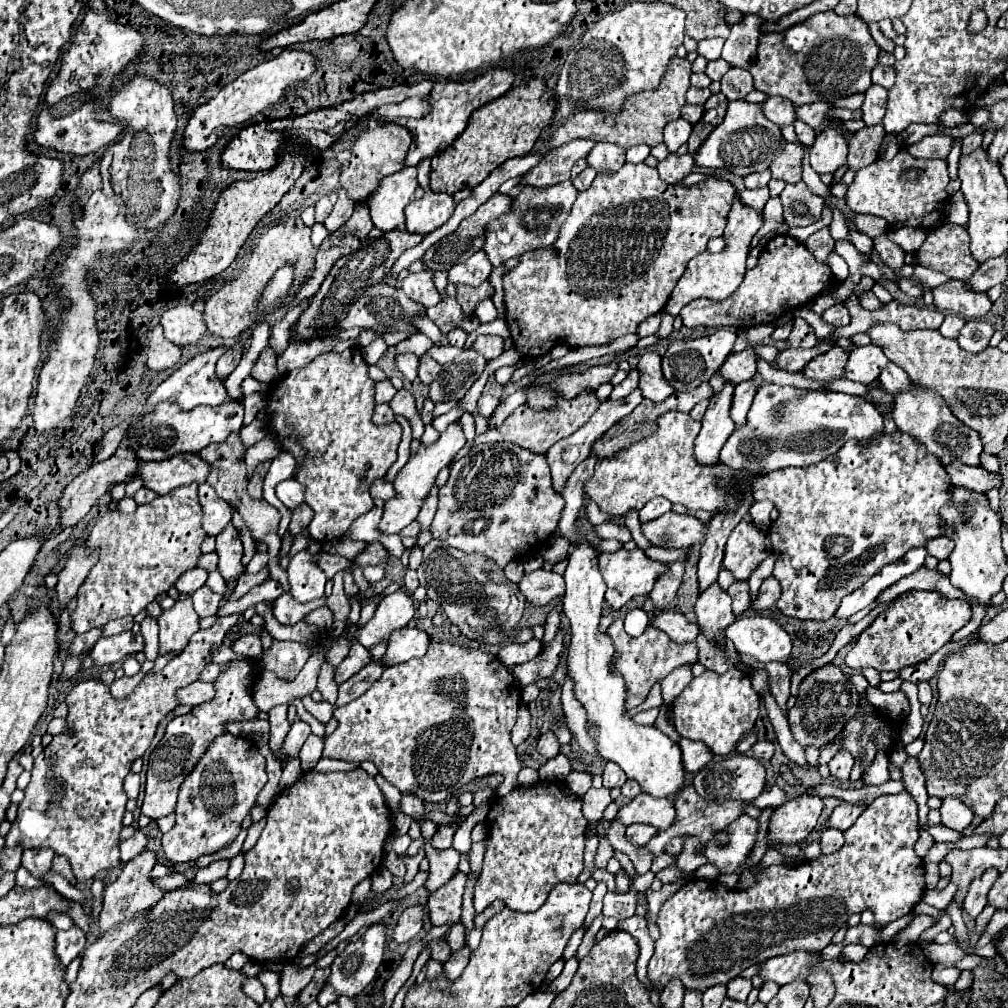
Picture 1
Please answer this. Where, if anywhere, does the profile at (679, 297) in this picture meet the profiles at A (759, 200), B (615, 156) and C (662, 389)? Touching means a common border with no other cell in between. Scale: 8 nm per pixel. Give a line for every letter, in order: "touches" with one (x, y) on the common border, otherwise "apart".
A: touches (747, 204)
B: apart
C: apart

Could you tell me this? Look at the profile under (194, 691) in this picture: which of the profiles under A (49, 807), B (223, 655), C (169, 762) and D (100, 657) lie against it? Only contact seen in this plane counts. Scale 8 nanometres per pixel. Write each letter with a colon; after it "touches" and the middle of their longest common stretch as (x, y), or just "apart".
A: touches (181, 688)
B: apart
C: touches (209, 700)
D: apart

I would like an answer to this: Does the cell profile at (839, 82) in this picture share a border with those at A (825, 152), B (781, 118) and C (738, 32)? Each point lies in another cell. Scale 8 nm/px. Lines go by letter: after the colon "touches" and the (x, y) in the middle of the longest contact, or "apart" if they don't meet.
A: apart
B: touches (785, 99)
C: touches (755, 51)

